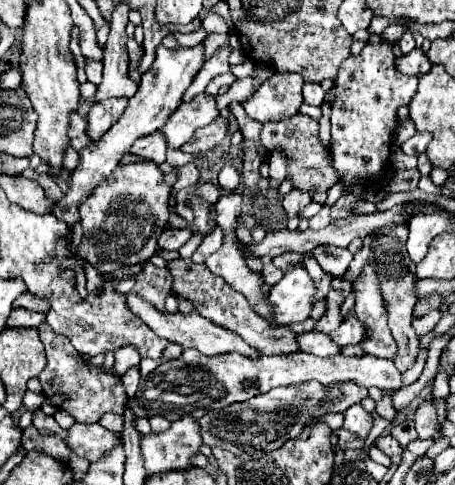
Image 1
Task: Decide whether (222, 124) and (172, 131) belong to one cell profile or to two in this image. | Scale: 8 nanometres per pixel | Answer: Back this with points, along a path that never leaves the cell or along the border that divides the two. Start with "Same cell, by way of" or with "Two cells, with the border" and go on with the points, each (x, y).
Two cells, with the border (181, 148), (182, 145), (185, 145), (192, 138), (196, 129), (209, 125), (219, 116)

